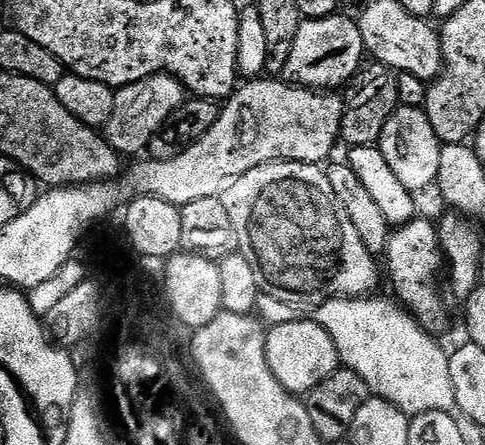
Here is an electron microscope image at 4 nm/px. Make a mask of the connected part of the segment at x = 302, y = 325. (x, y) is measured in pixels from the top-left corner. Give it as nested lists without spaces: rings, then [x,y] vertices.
[[[313,318],[307,320],[286,320],[283,324],[272,327],[266,334],[264,349],[266,367],[274,376],[274,380],[285,392],[305,394],[312,391],[324,378],[328,378],[340,366],[336,342]]]

